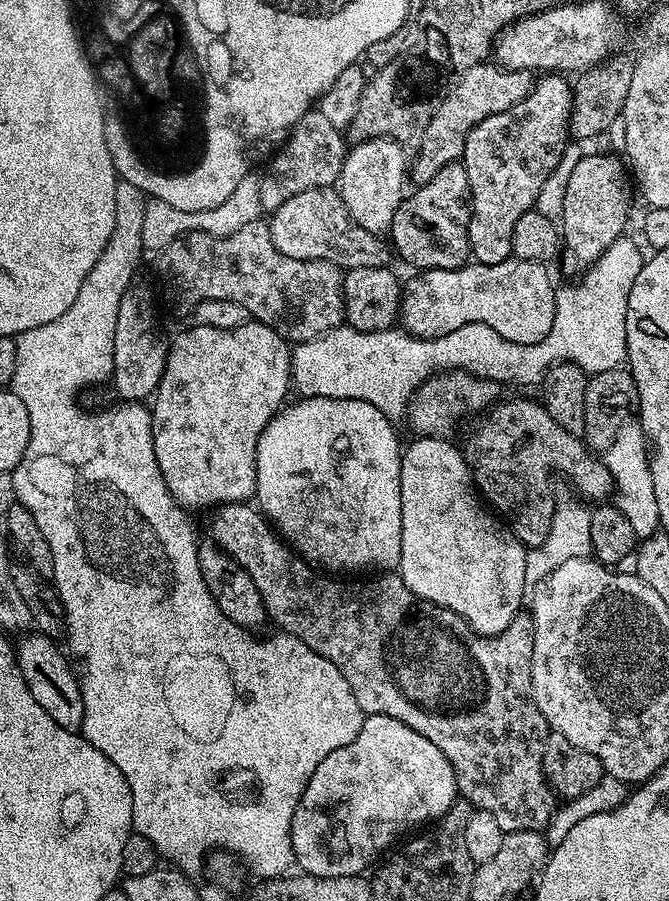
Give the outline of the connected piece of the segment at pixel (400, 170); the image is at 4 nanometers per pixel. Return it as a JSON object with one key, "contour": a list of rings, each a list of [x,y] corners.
{"contour":[[[387,136],[353,143],[347,149],[344,165],[340,171],[338,191],[349,218],[362,230],[384,234],[391,229],[394,214],[406,195],[404,152],[405,149],[398,141],[391,140]]]}

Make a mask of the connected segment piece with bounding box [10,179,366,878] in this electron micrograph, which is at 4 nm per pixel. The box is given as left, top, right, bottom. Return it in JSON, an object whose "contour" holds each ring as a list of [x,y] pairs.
{"contour":[[[117,179],[116,182],[116,213],[114,214],[114,234],[110,234],[110,242],[102,252],[102,258],[94,264],[94,270],[86,274],[86,282],[82,282],[82,290],[78,290],[78,298],[74,298],[74,306],[62,314],[54,322],[46,322],[46,326],[34,326],[34,330],[26,330],[21,336],[15,337],[16,365],[12,375],[10,388],[22,398],[30,414],[30,440],[26,446],[21,461],[10,473],[12,488],[16,491],[15,499],[30,514],[34,514],[34,522],[38,522],[38,530],[46,534],[46,542],[50,542],[52,551],[51,583],[56,583],[56,592],[60,595],[60,604],[64,607],[62,620],[68,630],[68,640],[74,651],[80,655],[84,663],[84,676],[79,677],[82,690],[82,706],[84,717],[79,731],[118,770],[122,770],[122,778],[130,786],[132,795],[132,826],[135,835],[150,838],[154,842],[157,853],[164,856],[169,865],[180,870],[196,868],[205,863],[206,857],[213,850],[223,850],[235,854],[241,861],[248,863],[248,868],[259,878],[279,878],[293,867],[292,854],[292,819],[294,810],[314,774],[318,770],[318,762],[326,758],[326,754],[334,754],[338,746],[346,746],[358,738],[358,730],[362,730],[365,712],[358,706],[358,698],[354,698],[354,690],[350,690],[350,682],[342,678],[342,670],[334,666],[322,654],[310,650],[306,642],[294,638],[283,630],[277,631],[277,636],[269,638],[265,644],[259,644],[253,633],[247,628],[240,628],[222,610],[218,610],[218,602],[210,594],[200,569],[200,548],[196,544],[196,536],[192,533],[192,524],[188,521],[189,513],[176,503],[170,494],[166,482],[162,478],[162,470],[158,466],[158,458],[154,454],[154,434],[152,433],[152,413],[143,403],[120,402],[117,408],[108,408],[105,412],[83,412],[76,405],[76,395],[83,388],[92,388],[95,384],[111,381],[114,371],[114,332],[118,319],[118,306],[121,305],[122,294],[131,278],[122,276],[122,272],[138,272],[126,268],[126,260],[130,256],[130,248],[144,248],[142,242],[132,238],[134,232],[134,200],[142,198],[144,192],[132,192],[130,182]]]}

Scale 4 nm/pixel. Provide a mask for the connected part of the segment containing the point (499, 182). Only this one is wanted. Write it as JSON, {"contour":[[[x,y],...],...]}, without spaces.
{"contour":[[[544,74],[535,81],[530,94],[522,98],[510,110],[482,118],[470,130],[464,143],[462,163],[466,178],[470,178],[472,195],[472,213],[468,227],[468,250],[471,259],[477,264],[497,264],[512,256],[514,226],[522,214],[533,211],[536,199],[542,190],[542,184],[550,177],[550,172],[558,166],[562,152],[570,141],[569,124],[571,122],[573,85],[564,81],[560,74]]]}

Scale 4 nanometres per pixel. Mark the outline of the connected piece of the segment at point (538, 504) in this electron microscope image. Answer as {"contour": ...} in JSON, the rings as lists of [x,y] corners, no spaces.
{"contour":[[[516,396],[513,400],[503,400],[493,404],[477,419],[481,420],[473,426],[468,441],[462,444],[462,451],[472,472],[472,483],[481,497],[525,546],[538,548],[550,534],[556,509],[552,472],[569,476],[585,501],[604,502],[614,492],[610,470],[606,470],[603,459],[593,455],[581,437],[562,430],[539,399]]]}

